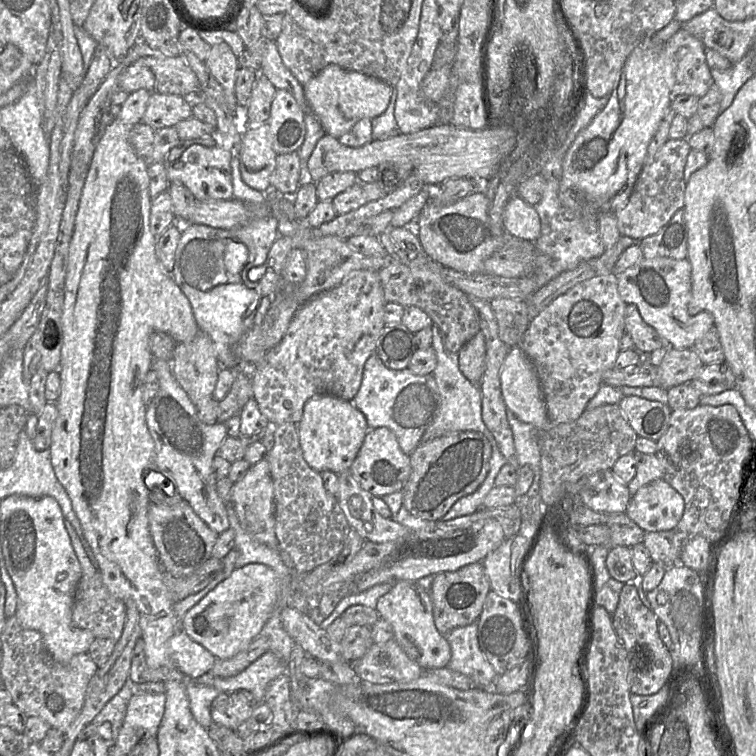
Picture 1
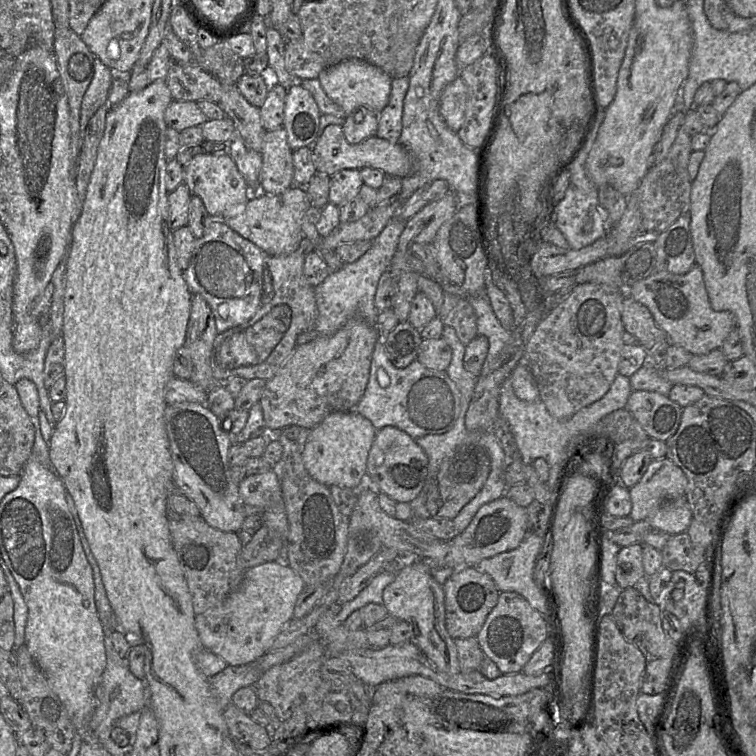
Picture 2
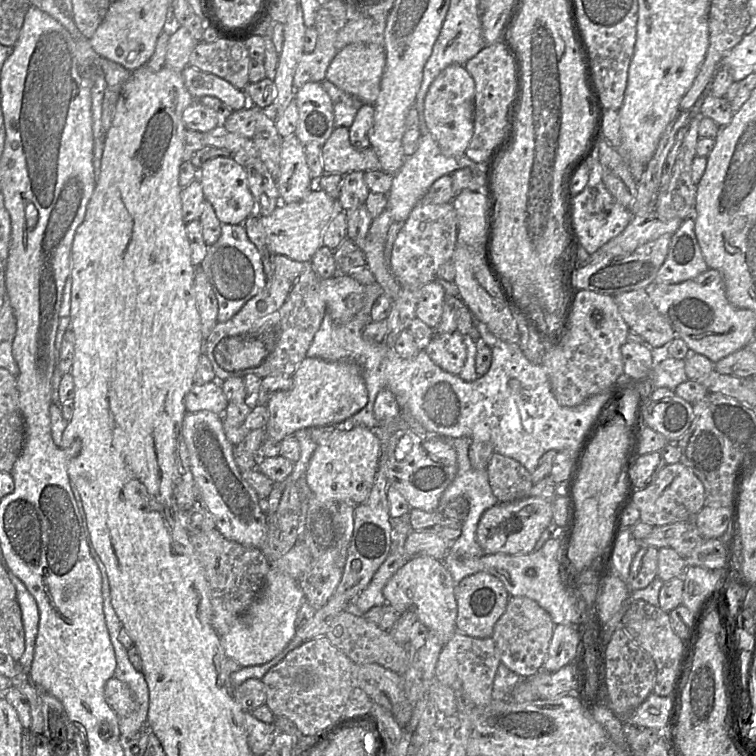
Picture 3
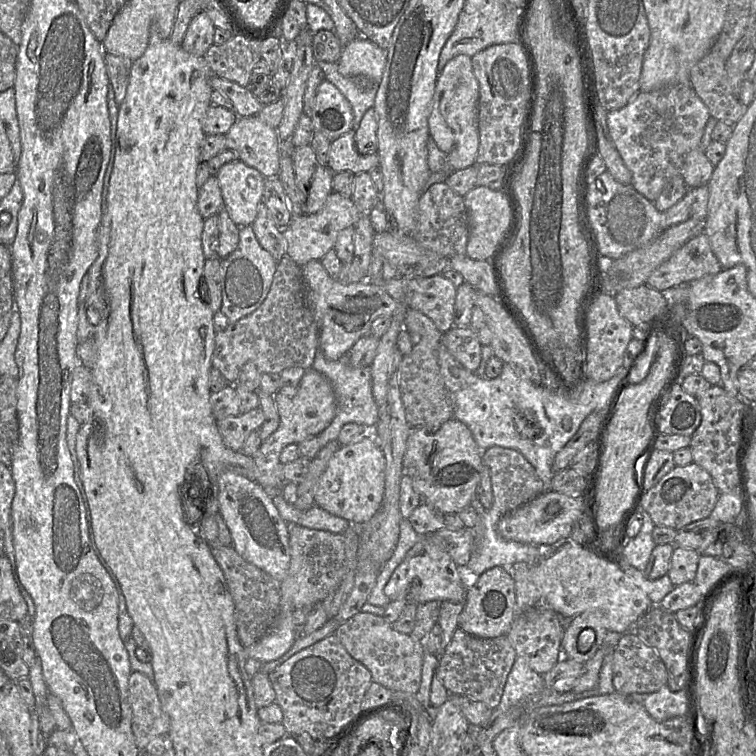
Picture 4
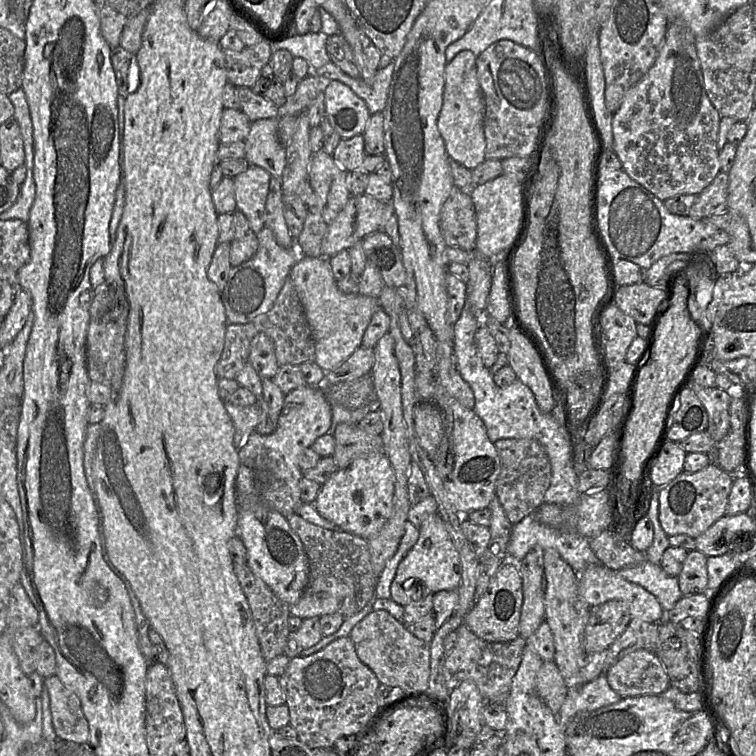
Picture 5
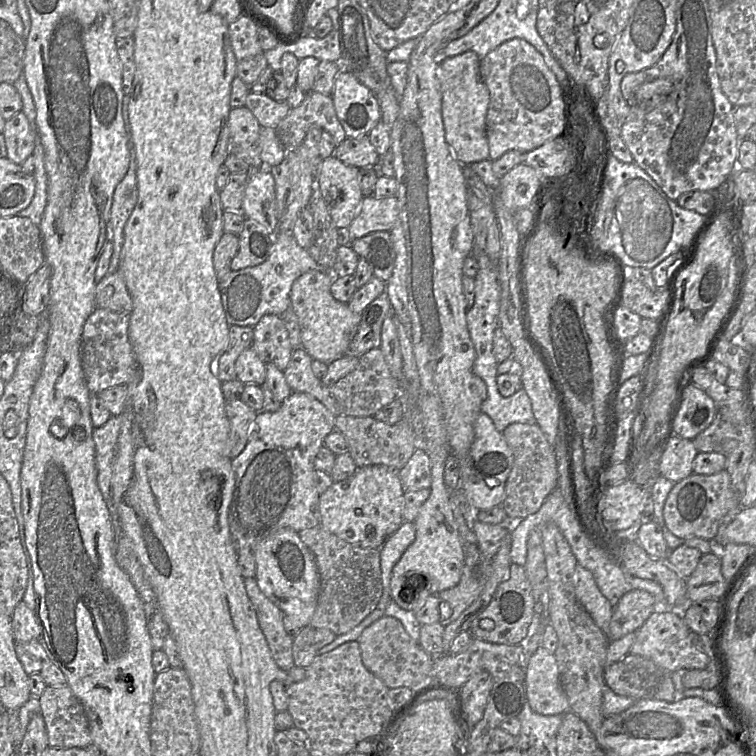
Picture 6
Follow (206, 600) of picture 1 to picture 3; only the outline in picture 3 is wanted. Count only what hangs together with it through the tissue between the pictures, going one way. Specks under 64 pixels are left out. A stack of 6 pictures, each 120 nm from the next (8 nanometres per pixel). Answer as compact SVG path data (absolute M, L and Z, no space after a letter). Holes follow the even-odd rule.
M271 567L258 598L233 623L229 632L220 636L226 656L242 667L261 665L272 660L295 637L297 614L304 600L298 581Z

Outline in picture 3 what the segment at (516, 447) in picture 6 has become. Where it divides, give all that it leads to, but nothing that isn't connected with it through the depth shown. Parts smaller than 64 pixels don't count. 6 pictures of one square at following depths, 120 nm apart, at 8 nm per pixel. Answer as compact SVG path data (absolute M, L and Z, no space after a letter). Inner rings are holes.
M494 452L487 466L489 484L498 503L530 497L531 473L516 460Z

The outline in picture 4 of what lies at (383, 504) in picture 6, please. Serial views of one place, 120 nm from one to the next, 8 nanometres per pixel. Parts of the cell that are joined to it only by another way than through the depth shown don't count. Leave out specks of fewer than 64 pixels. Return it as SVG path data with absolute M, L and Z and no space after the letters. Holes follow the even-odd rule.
M367 435L356 443L341 445L330 458L314 491L319 508L356 527L369 522L380 509L385 486L386 460L376 440Z

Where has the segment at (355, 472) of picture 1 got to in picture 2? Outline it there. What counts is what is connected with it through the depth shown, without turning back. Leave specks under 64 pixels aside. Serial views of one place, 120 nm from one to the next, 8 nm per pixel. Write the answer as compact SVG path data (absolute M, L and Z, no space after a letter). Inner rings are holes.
M385 426L377 430L368 453L366 474L380 493L395 502L411 503L428 480L429 459L422 448L402 430Z

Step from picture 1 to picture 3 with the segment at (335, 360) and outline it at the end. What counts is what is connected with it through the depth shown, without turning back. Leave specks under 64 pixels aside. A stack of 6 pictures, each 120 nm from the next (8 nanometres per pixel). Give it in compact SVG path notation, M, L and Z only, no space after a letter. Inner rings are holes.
M306 357L291 377L291 389L274 392L265 404L269 411L266 438L275 442L281 442L301 429L337 425L367 403L365 382L360 368L353 362Z

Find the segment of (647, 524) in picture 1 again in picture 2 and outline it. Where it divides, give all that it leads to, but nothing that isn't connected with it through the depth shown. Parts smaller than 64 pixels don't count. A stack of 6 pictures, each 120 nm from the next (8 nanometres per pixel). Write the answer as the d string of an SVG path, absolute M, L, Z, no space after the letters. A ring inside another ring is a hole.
M686 497L669 500L661 505L648 519L650 528L670 535L687 532L693 514Z

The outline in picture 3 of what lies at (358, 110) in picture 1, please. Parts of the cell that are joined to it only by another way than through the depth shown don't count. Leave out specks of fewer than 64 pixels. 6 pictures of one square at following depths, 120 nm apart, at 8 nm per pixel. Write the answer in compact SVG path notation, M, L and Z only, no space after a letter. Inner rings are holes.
M353 43L338 52L326 71L326 80L342 91L356 97L363 104L374 104L380 90L385 69L384 46L368 43Z

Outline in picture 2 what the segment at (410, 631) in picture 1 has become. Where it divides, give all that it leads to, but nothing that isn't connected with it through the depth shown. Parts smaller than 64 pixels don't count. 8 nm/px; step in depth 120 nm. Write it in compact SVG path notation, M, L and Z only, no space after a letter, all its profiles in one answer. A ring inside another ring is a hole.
M416 559L396 573L393 582L383 591L383 603L388 614L399 621L409 623L413 628L413 643L442 672L455 675L460 672L455 641L445 625L445 595L433 577L433 570L426 562Z

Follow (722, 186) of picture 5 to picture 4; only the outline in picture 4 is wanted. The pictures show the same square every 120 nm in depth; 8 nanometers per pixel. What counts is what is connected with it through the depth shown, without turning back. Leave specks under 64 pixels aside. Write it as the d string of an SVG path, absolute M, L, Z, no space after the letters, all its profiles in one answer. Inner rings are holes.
M707 184L689 188L686 195L674 206L662 212L666 227L690 219L706 219L708 214L709 189Z

